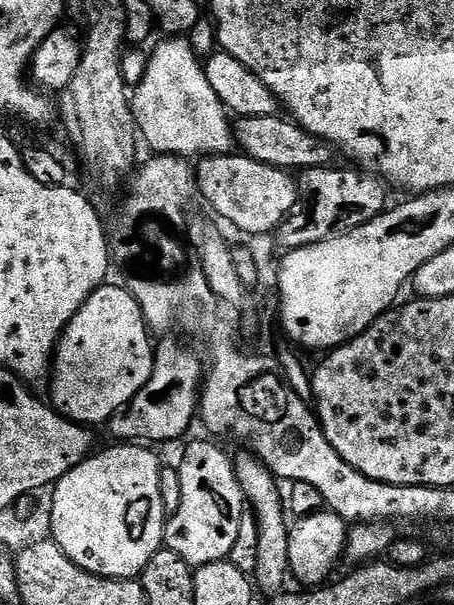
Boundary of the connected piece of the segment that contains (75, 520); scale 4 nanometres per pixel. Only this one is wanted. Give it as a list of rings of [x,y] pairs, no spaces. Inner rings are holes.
[[[117,442],[112,445],[114,448],[105,448],[94,451],[93,455],[88,456],[79,466],[72,468],[63,478],[54,484],[54,506],[51,508],[50,526],[51,538],[61,547],[63,554],[75,562],[83,570],[87,570],[96,576],[106,576],[108,580],[131,580],[140,577],[142,570],[151,562],[151,558],[157,553],[165,543],[165,521],[167,519],[164,510],[163,497],[160,494],[160,474],[163,461],[156,456],[154,449],[149,446],[142,446],[136,442]]]

